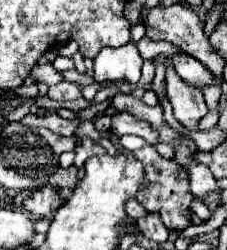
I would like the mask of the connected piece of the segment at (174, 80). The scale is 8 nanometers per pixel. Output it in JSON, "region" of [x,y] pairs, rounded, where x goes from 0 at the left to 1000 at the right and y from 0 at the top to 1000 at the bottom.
{"region":[[[736,260],[727,284],[727,332],[736,332],[736,388],[762,420],[762,452],[780,484],[797,484],[824,516],[859,516],[868,484],[912,452],[912,420],[894,404],[894,380],[877,356],[841,356],[753,260]]]}

